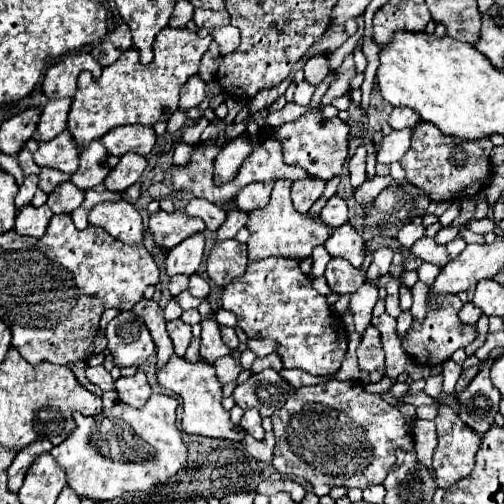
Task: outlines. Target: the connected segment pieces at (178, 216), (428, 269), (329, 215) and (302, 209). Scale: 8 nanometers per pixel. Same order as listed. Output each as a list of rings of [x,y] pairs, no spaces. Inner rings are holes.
[[[159,209],[157,213],[153,213],[149,217],[147,227],[153,235],[155,245],[163,251],[171,251],[175,245],[179,245],[187,237],[207,229],[203,221],[199,221],[195,217],[187,217],[183,211],[167,213],[163,209]]]
[[[421,263],[419,267],[417,267],[417,275],[419,275],[419,281],[423,281],[425,285],[431,285],[433,281],[435,281],[435,277],[439,275],[439,267],[435,267],[435,265],[431,265],[431,263]]]
[[[333,195],[327,205],[323,207],[321,211],[321,219],[331,225],[331,227],[339,227],[339,225],[345,225],[347,223],[347,205],[341,197]]]
[[[313,177],[303,179],[303,181],[295,181],[291,187],[295,209],[299,209],[299,213],[307,213],[311,209],[311,205],[321,197],[325,185],[327,185],[327,181],[313,179]]]

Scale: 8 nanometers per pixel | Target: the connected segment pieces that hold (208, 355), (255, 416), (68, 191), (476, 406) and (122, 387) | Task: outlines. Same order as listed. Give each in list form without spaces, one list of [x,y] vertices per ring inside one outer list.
[[[215,317],[203,321],[201,325],[203,325],[203,331],[201,331],[201,361],[215,363],[219,357],[229,355],[231,349],[227,345],[223,345]]]
[[[247,409],[247,411],[245,411],[239,427],[241,427],[243,431],[247,431],[251,437],[255,437],[257,441],[261,441],[263,435],[265,435],[265,431],[263,431],[263,427],[261,427],[261,415],[259,415],[255,409]]]
[[[65,182],[48,195],[46,204],[54,214],[71,214],[83,200],[84,191],[78,189],[72,182]]]
[[[489,357],[487,363],[471,381],[471,385],[465,391],[455,393],[461,421],[479,435],[487,433],[487,429],[495,423],[495,415],[499,413],[501,393],[495,389],[495,385],[489,379],[491,365],[493,361]]]
[[[139,369],[133,377],[119,377],[115,381],[115,389],[119,393],[119,399],[131,407],[143,407],[153,389],[147,383],[145,373]]]

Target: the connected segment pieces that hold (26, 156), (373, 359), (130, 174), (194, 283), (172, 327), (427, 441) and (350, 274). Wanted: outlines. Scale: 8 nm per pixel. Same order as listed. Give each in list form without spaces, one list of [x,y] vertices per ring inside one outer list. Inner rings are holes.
[[[29,139],[27,143],[25,143],[25,147],[19,151],[19,155],[17,155],[17,161],[19,161],[19,165],[21,165],[21,169],[23,169],[23,173],[25,175],[39,175],[39,167],[35,165],[35,161],[33,161],[33,153],[35,153],[35,149],[39,147],[39,143],[35,141],[35,139]]]
[[[369,325],[369,329],[363,335],[363,341],[357,349],[357,361],[359,361],[359,369],[365,369],[365,371],[375,371],[377,367],[385,367],[381,335],[373,325]]]
[[[127,153],[121,157],[121,161],[111,169],[111,173],[105,179],[105,187],[113,193],[117,191],[125,191],[127,187],[131,187],[133,183],[139,181],[141,173],[147,167],[147,159],[135,153]]]
[[[197,273],[191,275],[189,279],[191,279],[189,291],[191,291],[193,297],[207,297],[207,295],[209,295],[209,281],[207,281],[207,279],[203,279],[203,277],[197,275]]]
[[[175,319],[175,321],[167,323],[167,331],[169,331],[169,337],[171,337],[173,345],[175,345],[175,355],[177,357],[183,357],[189,341],[193,337],[191,335],[191,327],[185,325],[181,319]]]
[[[417,419],[413,425],[413,433],[415,433],[415,451],[417,451],[417,465],[429,469],[429,473],[433,475],[433,449],[437,445],[437,433],[435,433],[435,423],[433,421],[421,421]]]
[[[333,257],[329,261],[325,277],[331,291],[337,295],[353,295],[365,283],[365,273],[341,257]]]

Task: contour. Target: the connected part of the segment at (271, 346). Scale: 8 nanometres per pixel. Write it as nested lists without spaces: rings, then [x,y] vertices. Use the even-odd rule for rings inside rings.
[[[249,339],[247,349],[257,353],[257,357],[265,357],[269,353],[275,353],[275,341],[271,341],[271,339]]]

